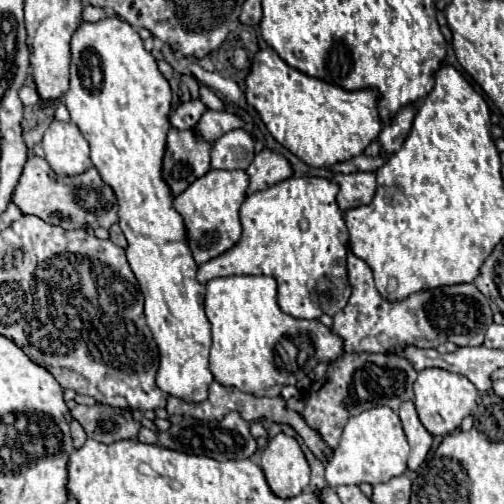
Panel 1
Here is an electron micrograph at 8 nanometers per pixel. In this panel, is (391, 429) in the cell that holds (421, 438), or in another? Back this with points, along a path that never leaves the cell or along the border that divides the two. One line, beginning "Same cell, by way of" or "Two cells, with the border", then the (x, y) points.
Two cells, with the border (398, 412), (399, 417), (401, 418), (403, 429), (405, 430), (405, 435), (407, 436), (410, 445), (410, 455), (407, 463), (409, 473)

